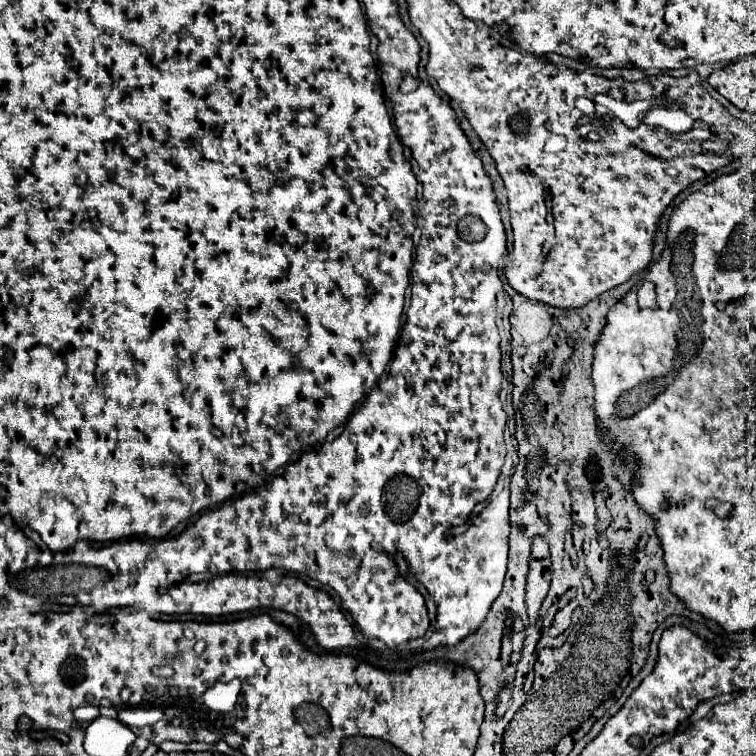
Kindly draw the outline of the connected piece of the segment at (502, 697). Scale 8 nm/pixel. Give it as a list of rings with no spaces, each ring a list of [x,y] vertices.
[[[502,685],[500,693],[498,693],[498,709],[496,709],[498,715],[504,715],[504,713],[506,713],[508,703],[510,703],[510,693],[512,693],[510,687],[508,687],[508,685]]]

